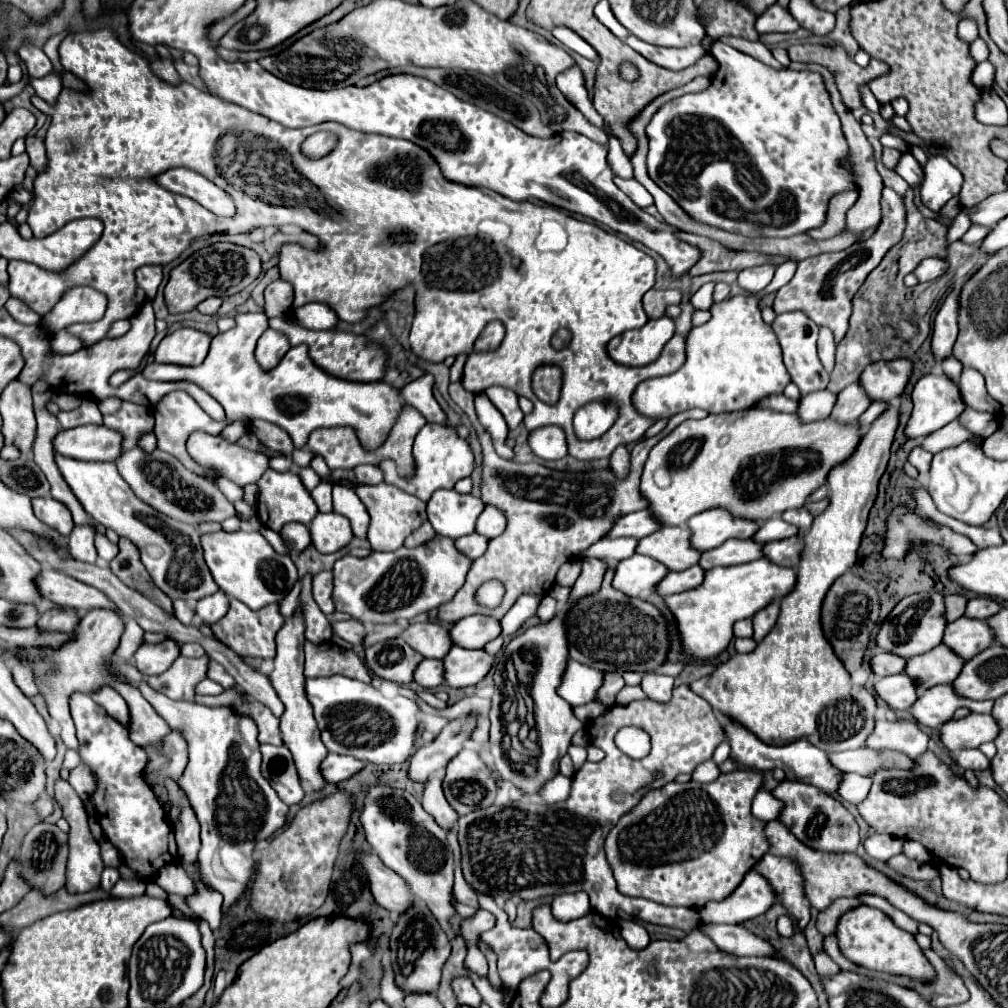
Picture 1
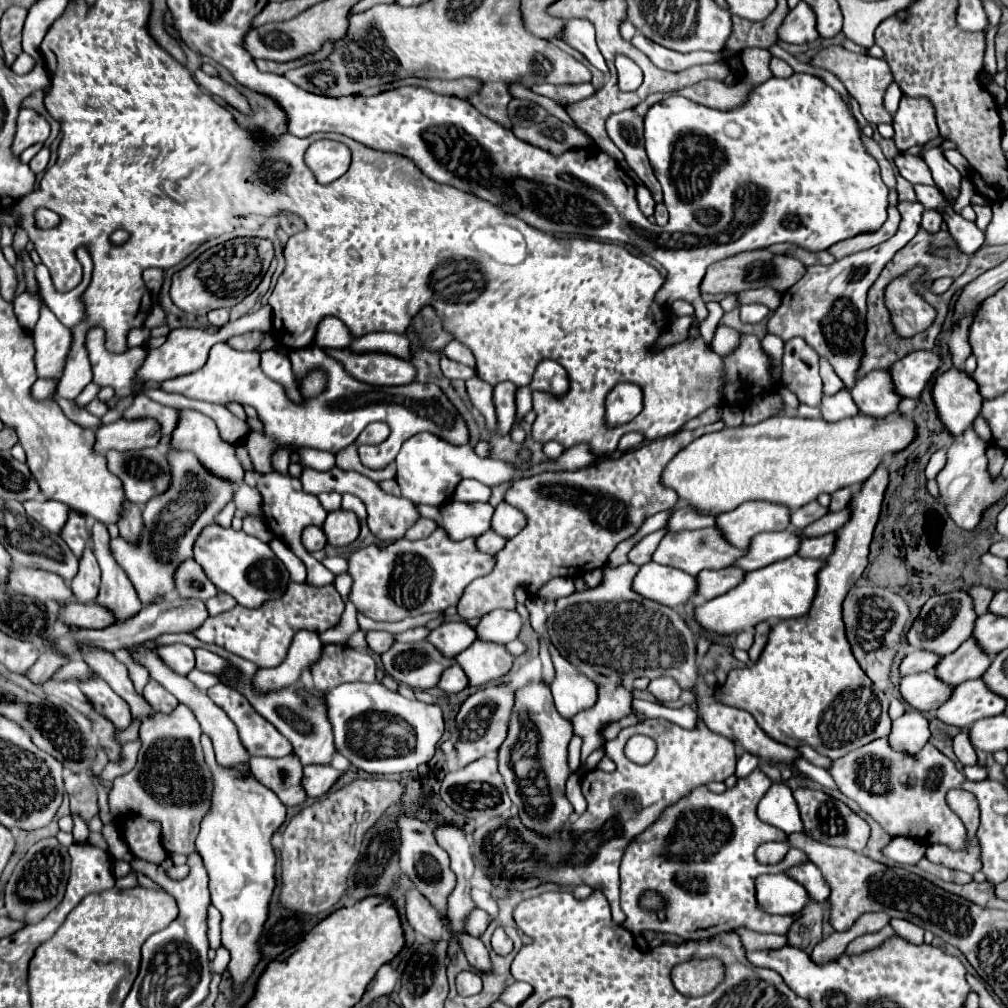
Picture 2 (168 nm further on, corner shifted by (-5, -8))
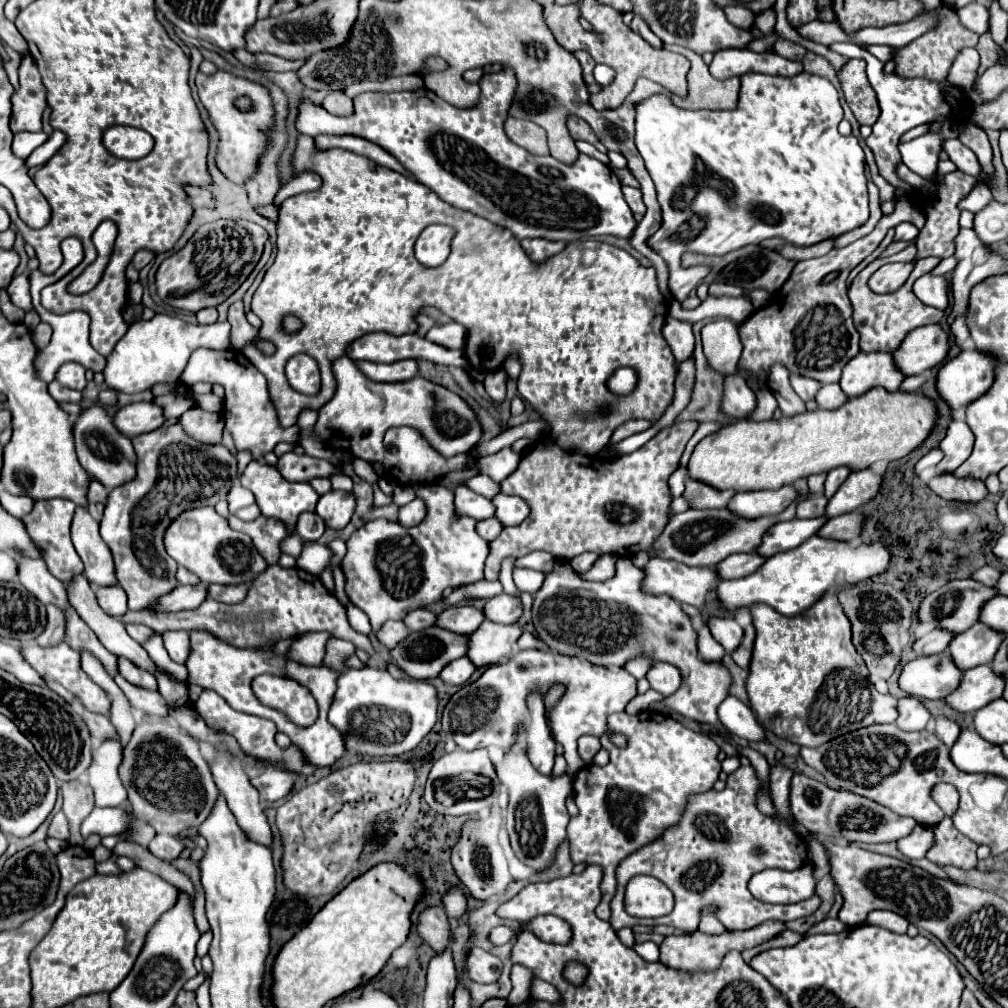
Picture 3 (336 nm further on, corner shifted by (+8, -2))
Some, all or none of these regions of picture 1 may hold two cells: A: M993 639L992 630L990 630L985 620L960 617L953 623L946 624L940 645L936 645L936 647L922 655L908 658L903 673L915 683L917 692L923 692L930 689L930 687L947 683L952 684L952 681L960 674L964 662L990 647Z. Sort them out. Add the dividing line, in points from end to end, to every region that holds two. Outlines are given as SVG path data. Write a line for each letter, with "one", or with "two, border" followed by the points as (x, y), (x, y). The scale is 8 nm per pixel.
A: two, border (941, 643), (945, 644), (965, 661)

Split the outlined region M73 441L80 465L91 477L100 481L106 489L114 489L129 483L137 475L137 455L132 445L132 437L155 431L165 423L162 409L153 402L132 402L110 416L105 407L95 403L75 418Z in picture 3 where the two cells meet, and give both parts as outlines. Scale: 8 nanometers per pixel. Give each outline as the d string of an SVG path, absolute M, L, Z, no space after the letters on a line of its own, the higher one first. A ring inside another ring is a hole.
M142 399L120 407L114 413L112 422L119 433L132 440L132 437L159 429L165 423L165 417L160 407Z
M95 403L75 418L73 423L73 441L80 465L109 490L129 483L137 475L137 455L132 441L116 430L112 418L104 406Z

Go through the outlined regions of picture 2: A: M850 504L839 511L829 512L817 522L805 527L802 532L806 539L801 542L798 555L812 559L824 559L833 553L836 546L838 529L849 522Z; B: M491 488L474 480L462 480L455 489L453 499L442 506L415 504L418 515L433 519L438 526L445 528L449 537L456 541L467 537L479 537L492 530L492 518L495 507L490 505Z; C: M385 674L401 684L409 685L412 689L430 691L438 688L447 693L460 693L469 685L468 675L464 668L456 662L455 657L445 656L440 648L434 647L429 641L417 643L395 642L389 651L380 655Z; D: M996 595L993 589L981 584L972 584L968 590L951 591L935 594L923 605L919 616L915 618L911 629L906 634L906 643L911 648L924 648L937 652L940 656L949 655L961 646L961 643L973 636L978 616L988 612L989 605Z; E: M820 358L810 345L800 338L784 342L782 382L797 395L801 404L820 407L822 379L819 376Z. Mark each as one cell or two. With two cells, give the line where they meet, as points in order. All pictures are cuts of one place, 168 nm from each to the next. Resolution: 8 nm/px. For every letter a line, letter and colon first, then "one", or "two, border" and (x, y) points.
A: two, border (835, 532), (826, 532), (806, 538)
B: two, border (453, 499), (457, 501), (487, 502)
C: two, border (455, 661), (441, 675), (435, 685), (436, 687)
D: two, border (968, 590), (967, 592), (971, 596), (977, 616)
E: one

